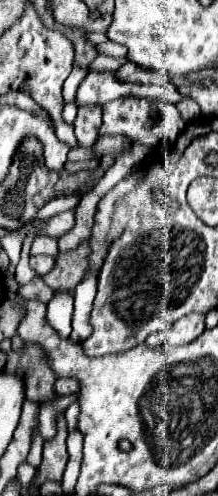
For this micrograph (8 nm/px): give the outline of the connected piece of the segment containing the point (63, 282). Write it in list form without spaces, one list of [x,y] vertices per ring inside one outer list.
[[[83,242],[77,250],[69,254],[59,254],[55,268],[45,276],[41,276],[43,282],[52,290],[61,290],[61,288],[73,290],[87,268],[87,256],[89,256],[87,242]]]

